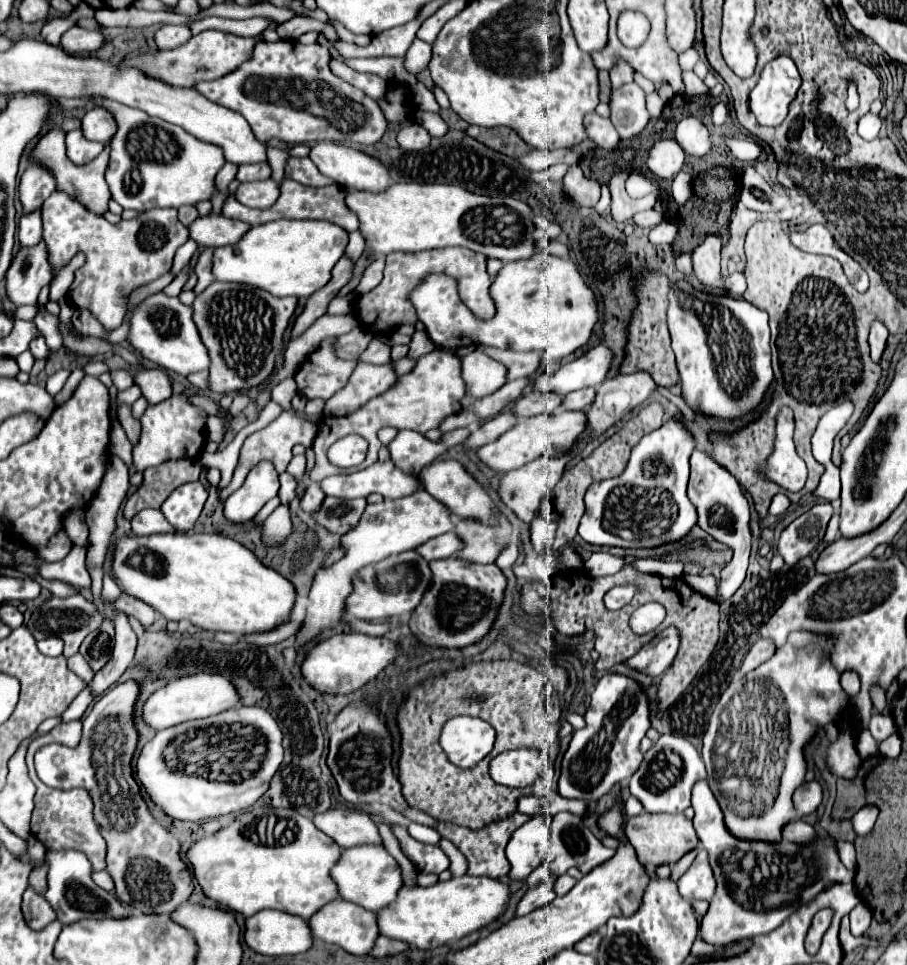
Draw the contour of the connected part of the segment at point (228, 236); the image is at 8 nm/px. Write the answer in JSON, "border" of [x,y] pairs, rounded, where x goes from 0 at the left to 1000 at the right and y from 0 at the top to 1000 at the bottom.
{"border":[[[233,221],[226,225],[217,225],[206,237],[208,246],[215,248],[217,254],[246,256],[246,254],[257,254],[257,250],[264,250],[275,235],[277,233],[268,229]]]}

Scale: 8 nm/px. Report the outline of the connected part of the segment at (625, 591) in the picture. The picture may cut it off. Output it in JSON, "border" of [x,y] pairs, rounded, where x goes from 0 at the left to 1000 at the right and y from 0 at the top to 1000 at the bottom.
{"border":[[[691,606],[691,608],[676,608],[674,612],[669,612],[667,617],[667,629],[674,631],[674,633],[680,633],[689,629],[700,617],[700,608],[698,606]]]}

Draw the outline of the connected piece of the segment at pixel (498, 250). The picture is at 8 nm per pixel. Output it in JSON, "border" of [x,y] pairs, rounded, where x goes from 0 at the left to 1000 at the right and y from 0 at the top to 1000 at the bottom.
{"border":[[[436,190],[427,194],[422,200],[383,196],[380,212],[394,223],[396,239],[402,248],[402,254],[413,262],[431,262],[431,260],[469,260],[482,256],[515,256],[519,260],[533,262],[535,266],[559,270],[581,268],[590,260],[588,248],[588,219],[581,210],[570,208],[566,204],[535,204],[517,200],[502,192],[460,192],[460,190]]]}

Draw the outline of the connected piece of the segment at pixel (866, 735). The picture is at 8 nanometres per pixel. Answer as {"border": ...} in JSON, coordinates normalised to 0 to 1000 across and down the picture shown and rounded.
{"border":[[[954,756],[951,760],[949,760],[949,762],[947,762],[944,774],[950,788],[954,788],[957,784],[964,783],[968,780],[967,770],[958,756]]]}

